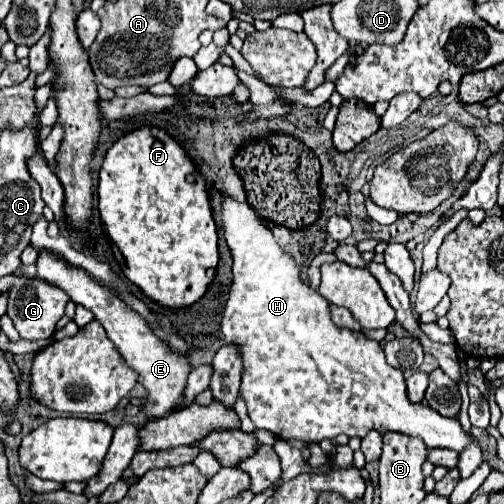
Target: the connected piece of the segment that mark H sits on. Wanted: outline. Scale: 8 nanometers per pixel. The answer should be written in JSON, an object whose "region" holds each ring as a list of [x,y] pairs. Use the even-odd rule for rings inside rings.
{"region":[[[226,198],[224,204],[222,204],[222,226],[224,226],[224,236],[226,236],[226,242],[228,242],[228,248],[232,252],[232,258],[234,258],[234,264],[232,264],[232,272],[234,272],[234,282],[230,286],[230,298],[226,302],[226,310],[224,310],[224,316],[222,316],[222,322],[220,322],[220,332],[224,336],[224,340],[228,344],[240,344],[242,346],[242,358],[244,358],[244,372],[242,372],[242,386],[240,386],[240,394],[244,396],[246,400],[246,406],[248,406],[248,416],[250,420],[254,422],[256,428],[264,428],[264,430],[270,430],[276,438],[280,440],[288,440],[288,438],[296,438],[296,440],[304,440],[304,442],[322,442],[324,438],[330,438],[334,440],[340,432],[346,434],[346,436],[360,436],[364,438],[372,428],[378,430],[378,432],[388,432],[388,430],[394,430],[394,432],[402,432],[402,434],[408,434],[408,436],[416,436],[416,438],[422,438],[424,444],[428,448],[450,448],[450,450],[456,450],[456,452],[462,452],[466,446],[470,444],[478,444],[478,438],[474,438],[472,434],[468,434],[462,424],[458,422],[458,418],[444,418],[442,414],[438,414],[434,408],[426,406],[426,404],[412,404],[408,400],[408,394],[406,394],[406,386],[404,386],[404,376],[398,368],[392,368],[386,358],[384,358],[384,352],[382,352],[382,346],[380,342],[376,340],[370,340],[366,338],[362,332],[352,332],[348,328],[338,328],[332,320],[330,320],[330,310],[328,310],[328,302],[316,292],[312,290],[310,286],[306,286],[302,280],[300,280],[300,270],[296,266],[296,262],[280,248],[280,244],[274,240],[274,236],[264,228],[264,222],[262,218],[248,206],[248,204],[242,204],[234,198]]]}

